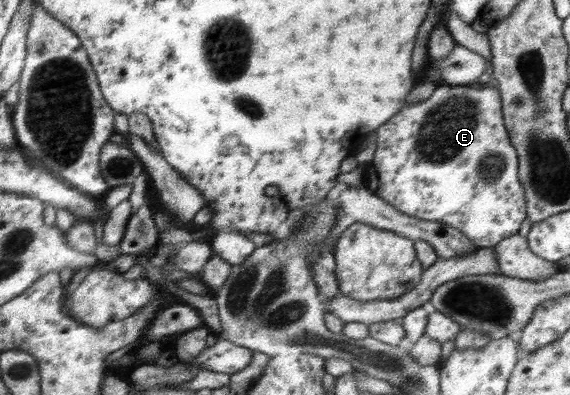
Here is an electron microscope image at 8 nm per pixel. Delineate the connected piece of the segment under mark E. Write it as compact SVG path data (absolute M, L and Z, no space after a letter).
M464 84L457 86L438 86L428 99L416 103L406 104L396 115L392 116L384 125L375 129L378 134L377 148L372 161L365 164L367 189L372 194L381 197L388 204L406 215L416 216L426 221L437 221L448 224L461 231L474 245L482 248L492 248L502 239L514 235L520 229L522 221L527 217L525 191L518 175L518 154L505 128L500 92L494 87Z

